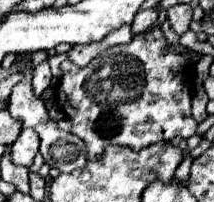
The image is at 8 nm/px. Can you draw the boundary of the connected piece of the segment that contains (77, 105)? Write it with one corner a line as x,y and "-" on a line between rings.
154,29
152,33
136,35
126,45
114,45
106,49
104,53
96,55
90,65
84,69
74,67
72,63
62,63
62,79
56,87
56,103
64,111
64,115
72,121
72,133
78,135
88,153
88,161
96,161
106,145
124,145
134,151
144,149
158,141
170,141
174,137
188,139
196,135
198,123
194,121
190,113
190,97
192,97
192,69
190,63
176,55
176,53
162,53
166,47
166,39
160,29

